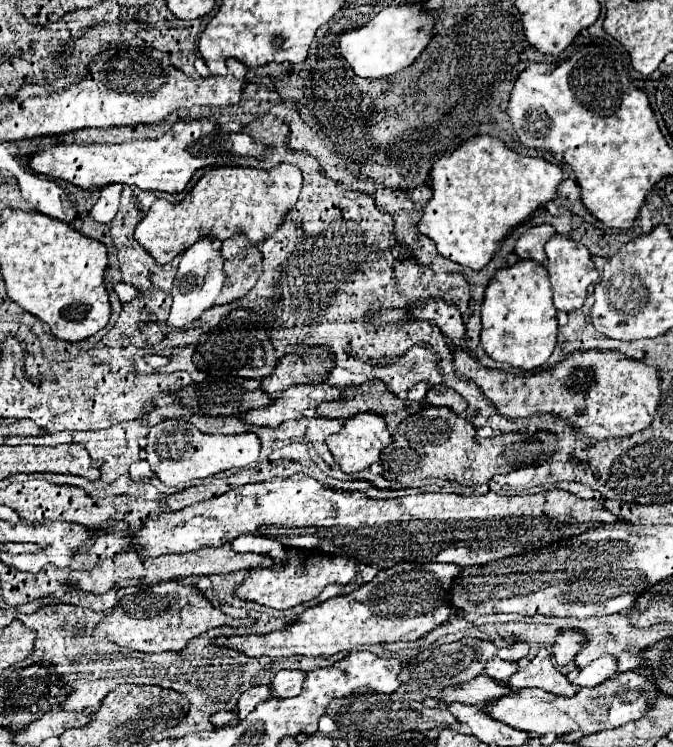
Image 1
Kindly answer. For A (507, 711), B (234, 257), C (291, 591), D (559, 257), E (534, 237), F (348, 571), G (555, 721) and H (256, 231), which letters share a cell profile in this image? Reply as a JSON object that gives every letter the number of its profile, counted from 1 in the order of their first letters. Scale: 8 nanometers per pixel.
{"A":1,"B":2,"C":3,"D":4,"E":5,"F":3,"G":1,"H":6}

